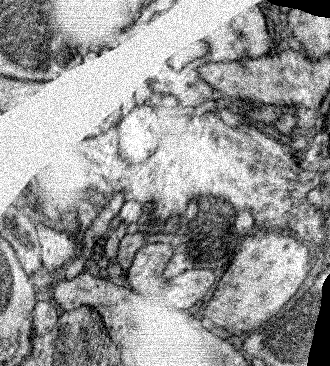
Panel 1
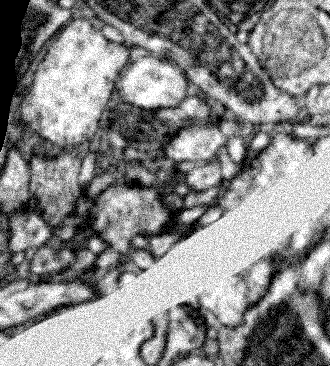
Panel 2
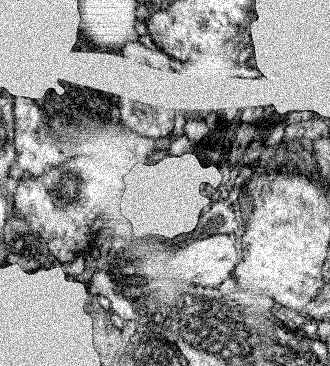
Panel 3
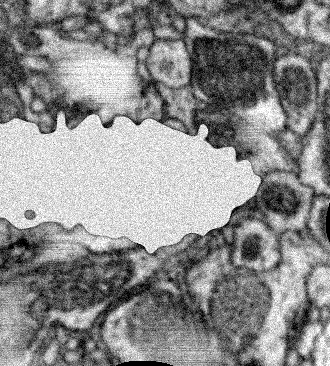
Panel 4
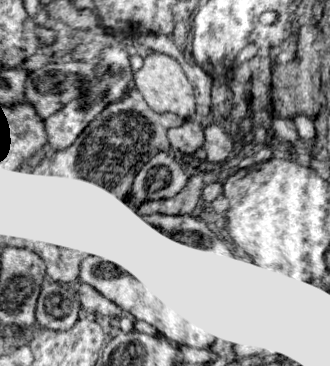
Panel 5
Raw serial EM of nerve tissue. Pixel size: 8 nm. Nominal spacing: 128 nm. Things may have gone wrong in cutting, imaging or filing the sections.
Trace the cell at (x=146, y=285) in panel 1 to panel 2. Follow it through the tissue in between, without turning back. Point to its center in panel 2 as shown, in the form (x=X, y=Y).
(x=202, y=143)

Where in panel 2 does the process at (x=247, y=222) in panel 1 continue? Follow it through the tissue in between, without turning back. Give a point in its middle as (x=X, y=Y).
(x=87, y=173)

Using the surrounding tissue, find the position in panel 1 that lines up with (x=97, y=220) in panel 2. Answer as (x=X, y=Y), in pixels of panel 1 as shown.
(x=227, y=143)

